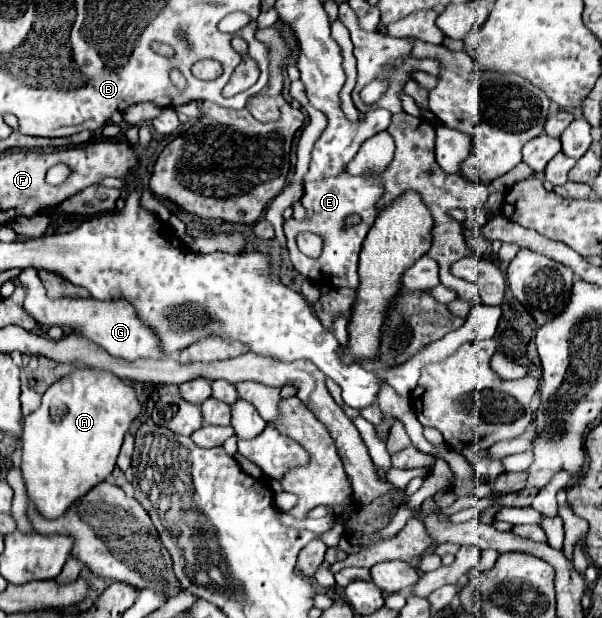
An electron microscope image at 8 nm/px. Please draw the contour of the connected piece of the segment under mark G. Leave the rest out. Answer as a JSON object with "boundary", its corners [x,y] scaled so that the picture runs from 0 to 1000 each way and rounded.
{"boundary":[[[55,432],[38,435],[35,445],[28,448],[32,461],[42,468],[42,503],[75,529],[101,529],[108,536],[121,536],[148,549],[151,555],[171,561],[181,574],[201,578],[211,584],[228,584],[234,578],[244,581],[271,581],[277,578],[267,568],[264,545],[244,523],[238,523],[228,513],[224,497],[218,497],[204,484],[188,484],[188,487],[164,487],[154,481],[101,481],[101,484],[81,484],[75,474],[75,464],[68,451],[61,448],[61,439]]]}

